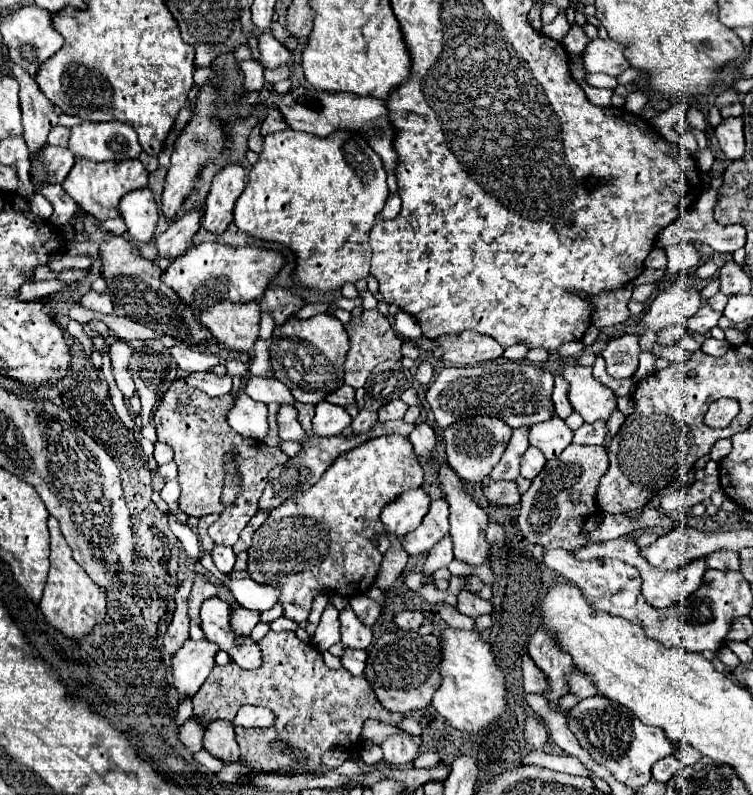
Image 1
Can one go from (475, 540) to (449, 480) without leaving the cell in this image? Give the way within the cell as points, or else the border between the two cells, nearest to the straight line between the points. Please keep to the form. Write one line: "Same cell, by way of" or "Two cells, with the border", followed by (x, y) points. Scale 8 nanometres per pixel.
Same cell, by way of (467, 509)

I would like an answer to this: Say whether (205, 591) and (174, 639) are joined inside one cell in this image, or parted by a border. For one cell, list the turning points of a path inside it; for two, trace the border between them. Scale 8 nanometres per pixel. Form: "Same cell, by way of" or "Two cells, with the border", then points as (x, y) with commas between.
Two cells, with the border (192, 622), (188, 614), (188, 600), (194, 583), (193, 577)

